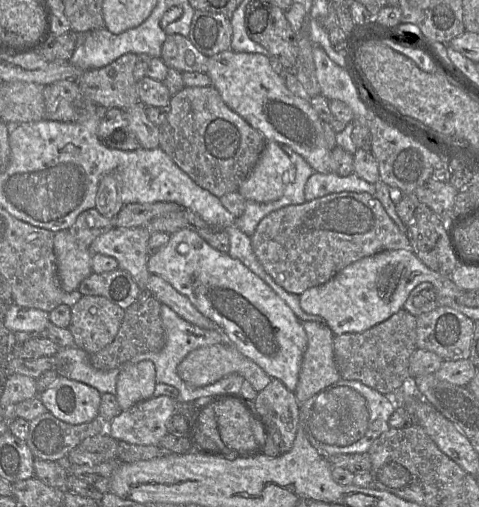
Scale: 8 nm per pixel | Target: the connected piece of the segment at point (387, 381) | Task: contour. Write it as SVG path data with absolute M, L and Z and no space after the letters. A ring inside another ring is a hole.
M401 309L364 332L335 335L333 350L341 379L360 381L393 400L393 392L411 378L409 359L417 349L416 321L415 316Z

